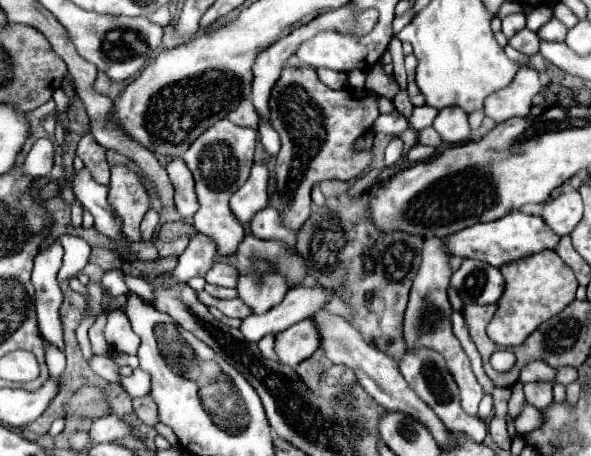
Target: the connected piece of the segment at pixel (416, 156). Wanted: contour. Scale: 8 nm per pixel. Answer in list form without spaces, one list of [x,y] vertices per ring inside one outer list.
[[[416,143],[416,145],[408,151],[408,159],[410,159],[412,163],[428,161],[428,159],[432,159],[434,155],[436,155],[436,149],[434,149],[434,147],[426,147],[426,145],[420,145],[420,143]]]

